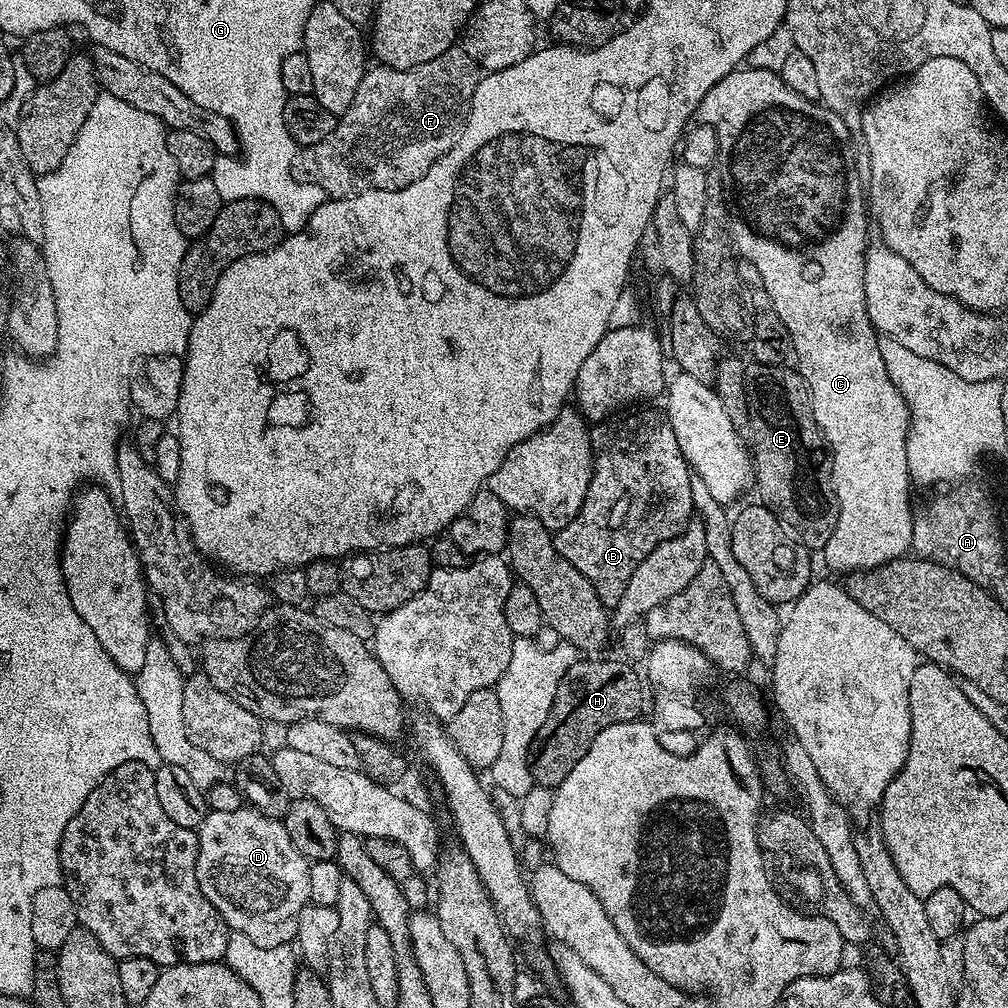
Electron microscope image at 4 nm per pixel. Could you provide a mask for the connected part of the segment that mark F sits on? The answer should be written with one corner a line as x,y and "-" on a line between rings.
453,46
450,50
446,50
446,54
438,54
438,58
430,58
430,62
422,62
422,66
414,66
413,68
385,68
383,66
369,67
364,73
362,82
358,86
358,94
354,94
354,102
350,102
350,110
346,110
343,116
336,121
336,129
326,138
322,138
322,142
307,145
299,153
298,168
300,168
305,177
311,183
322,186
325,193
329,197
341,200
347,196
353,196
359,192
366,190
402,190
406,186
410,186
414,182
418,182
418,178
422,178
430,170
430,166
434,166
434,162
438,162
438,158
442,158
448,151
456,145
458,138
462,138
464,127
468,121
468,111
472,105
474,98
474,90
478,86
482,75
481,67
471,59
464,51
463,47

